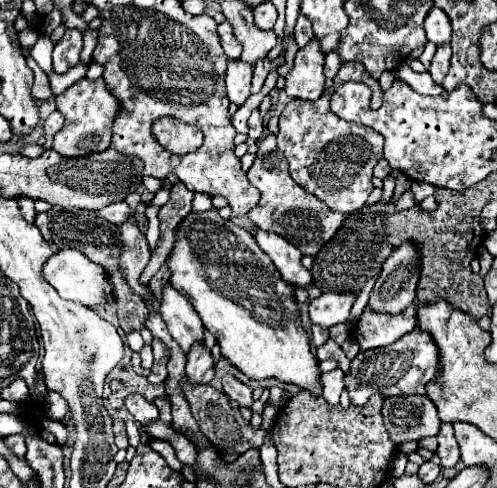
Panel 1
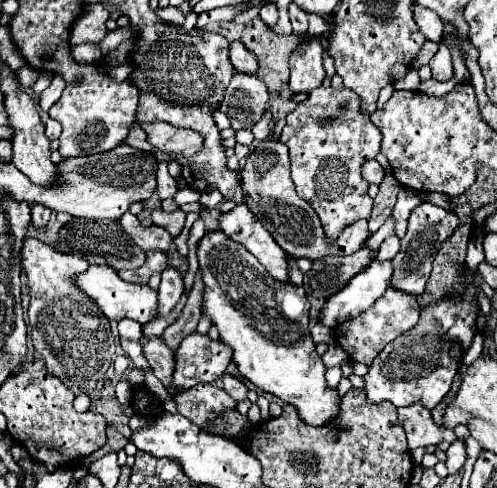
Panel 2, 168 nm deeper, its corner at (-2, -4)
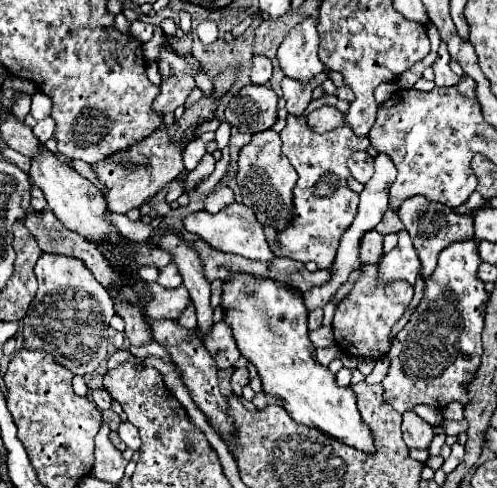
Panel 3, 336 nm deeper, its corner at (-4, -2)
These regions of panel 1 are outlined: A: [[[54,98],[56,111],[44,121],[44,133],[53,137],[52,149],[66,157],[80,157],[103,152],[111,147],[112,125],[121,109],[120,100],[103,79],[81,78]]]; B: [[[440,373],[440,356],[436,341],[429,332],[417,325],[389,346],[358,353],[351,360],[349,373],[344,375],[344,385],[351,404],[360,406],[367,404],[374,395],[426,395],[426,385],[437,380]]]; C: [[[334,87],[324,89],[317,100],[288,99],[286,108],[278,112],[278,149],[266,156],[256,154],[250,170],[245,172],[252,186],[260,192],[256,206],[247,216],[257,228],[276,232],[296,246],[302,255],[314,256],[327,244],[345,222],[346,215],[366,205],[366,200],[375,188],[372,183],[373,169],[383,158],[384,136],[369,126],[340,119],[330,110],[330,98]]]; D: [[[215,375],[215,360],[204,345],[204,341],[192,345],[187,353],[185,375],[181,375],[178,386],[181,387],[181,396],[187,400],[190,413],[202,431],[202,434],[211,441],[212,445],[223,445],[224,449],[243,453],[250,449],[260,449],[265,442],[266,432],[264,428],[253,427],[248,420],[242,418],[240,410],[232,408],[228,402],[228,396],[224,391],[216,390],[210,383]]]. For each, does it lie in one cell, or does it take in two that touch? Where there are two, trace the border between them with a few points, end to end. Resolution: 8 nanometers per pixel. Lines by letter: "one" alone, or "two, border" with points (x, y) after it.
A: two, border (56, 111), (63, 116), (63, 123), (53, 137)
B: one
C: two, border (279, 148), (287, 160), (289, 175), (305, 191), (321, 199), (332, 210), (345, 215)
D: two, border (184, 375), (192, 383), (209, 383)

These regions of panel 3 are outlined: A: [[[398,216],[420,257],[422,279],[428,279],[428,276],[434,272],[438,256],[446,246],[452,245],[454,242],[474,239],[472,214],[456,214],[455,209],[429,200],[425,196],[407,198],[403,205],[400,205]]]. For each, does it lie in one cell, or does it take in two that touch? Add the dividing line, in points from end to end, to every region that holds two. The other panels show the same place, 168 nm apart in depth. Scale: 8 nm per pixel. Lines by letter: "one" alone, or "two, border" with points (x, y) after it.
A: one

